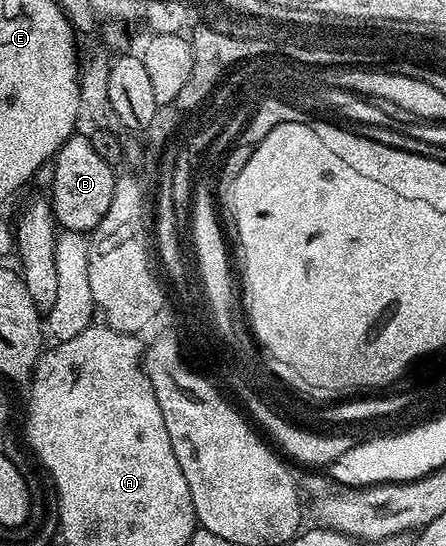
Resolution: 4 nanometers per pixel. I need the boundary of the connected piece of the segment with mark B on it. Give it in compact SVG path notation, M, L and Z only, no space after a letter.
M73 135L63 144L53 158L55 174L51 177L51 197L49 204L55 220L63 229L90 234L92 229L105 219L109 203L113 203L113 187L116 170L97 151L93 151L90 136Z

